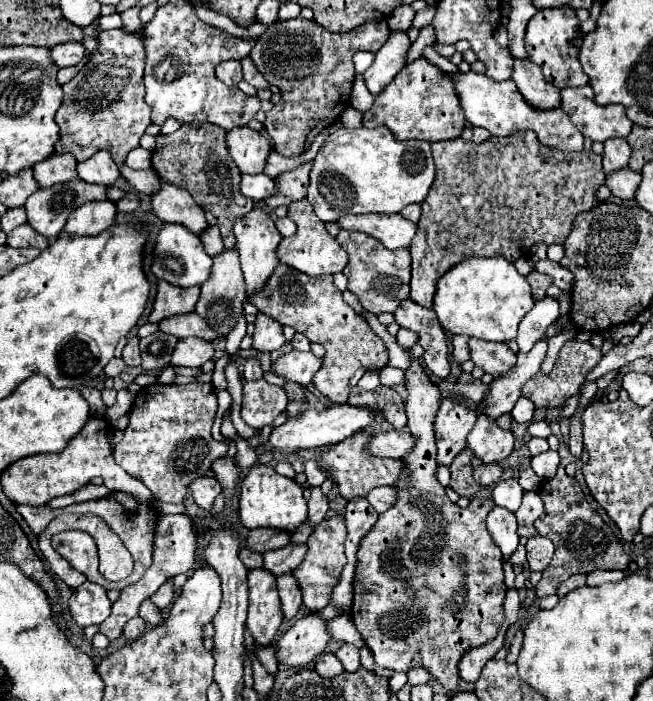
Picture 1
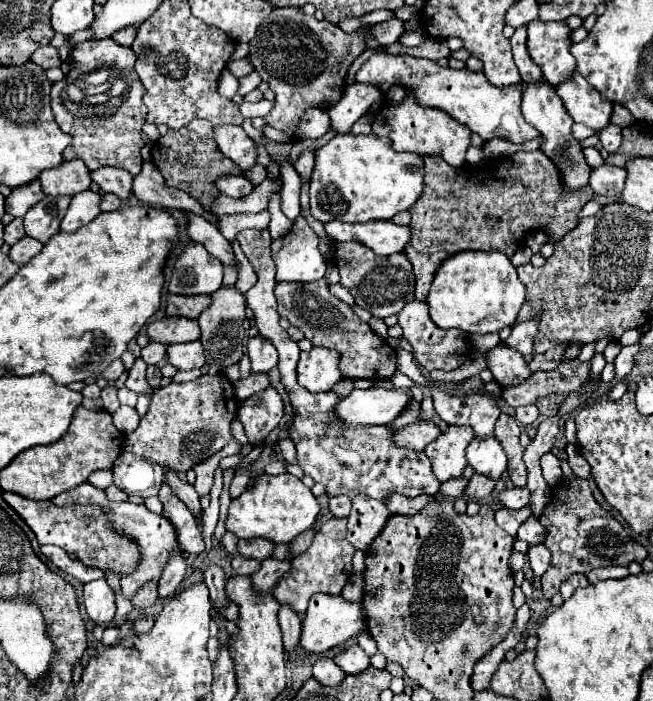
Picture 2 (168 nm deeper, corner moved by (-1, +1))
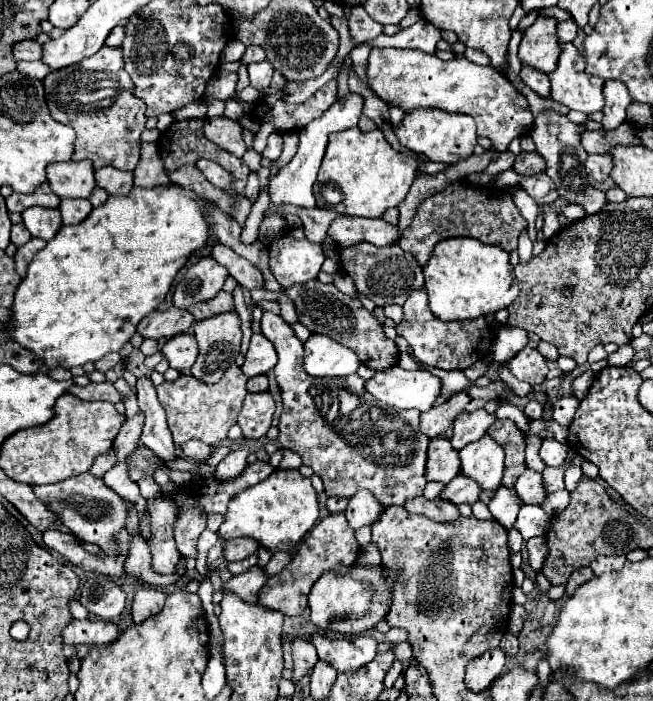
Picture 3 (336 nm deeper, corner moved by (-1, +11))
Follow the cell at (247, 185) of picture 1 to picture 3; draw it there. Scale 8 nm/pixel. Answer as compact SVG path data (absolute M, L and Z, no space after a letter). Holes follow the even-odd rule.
M200 159L198 163L196 163L196 167L204 173L204 177L212 183L212 185L216 185L216 187L220 187L220 189L228 189L230 185L234 185L234 177L230 177L230 173L226 173L226 169L222 169L218 163L214 163L214 161L208 161L208 159Z

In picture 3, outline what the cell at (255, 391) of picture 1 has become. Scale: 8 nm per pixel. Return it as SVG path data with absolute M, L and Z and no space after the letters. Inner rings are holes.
M248 393L244 399L244 407L238 415L238 425L246 439L260 439L268 433L272 425L272 415L276 409L276 401L266 393Z

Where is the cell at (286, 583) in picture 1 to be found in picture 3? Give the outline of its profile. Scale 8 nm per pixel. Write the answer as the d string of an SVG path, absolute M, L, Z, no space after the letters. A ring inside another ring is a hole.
M294 637L292 639L292 659L294 659L294 683L300 681L318 661L316 649L308 639Z

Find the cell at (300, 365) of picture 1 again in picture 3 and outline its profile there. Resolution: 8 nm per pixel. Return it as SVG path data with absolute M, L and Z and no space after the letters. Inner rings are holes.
M312 335L304 343L304 371L312 377L346 377L358 367L356 353L326 335Z

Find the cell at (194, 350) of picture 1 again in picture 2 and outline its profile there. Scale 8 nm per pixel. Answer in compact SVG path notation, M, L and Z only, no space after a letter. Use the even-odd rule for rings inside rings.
M198 341L168 345L166 353L168 353L168 363L174 365L178 371L200 369L206 361L204 351L202 351L202 343L198 343Z

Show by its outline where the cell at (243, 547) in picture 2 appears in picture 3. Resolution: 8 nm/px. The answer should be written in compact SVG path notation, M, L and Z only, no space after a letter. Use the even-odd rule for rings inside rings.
M238 537L224 547L224 555L226 555L226 561L242 561L242 559L254 555L258 551L258 547L260 545L252 537Z

